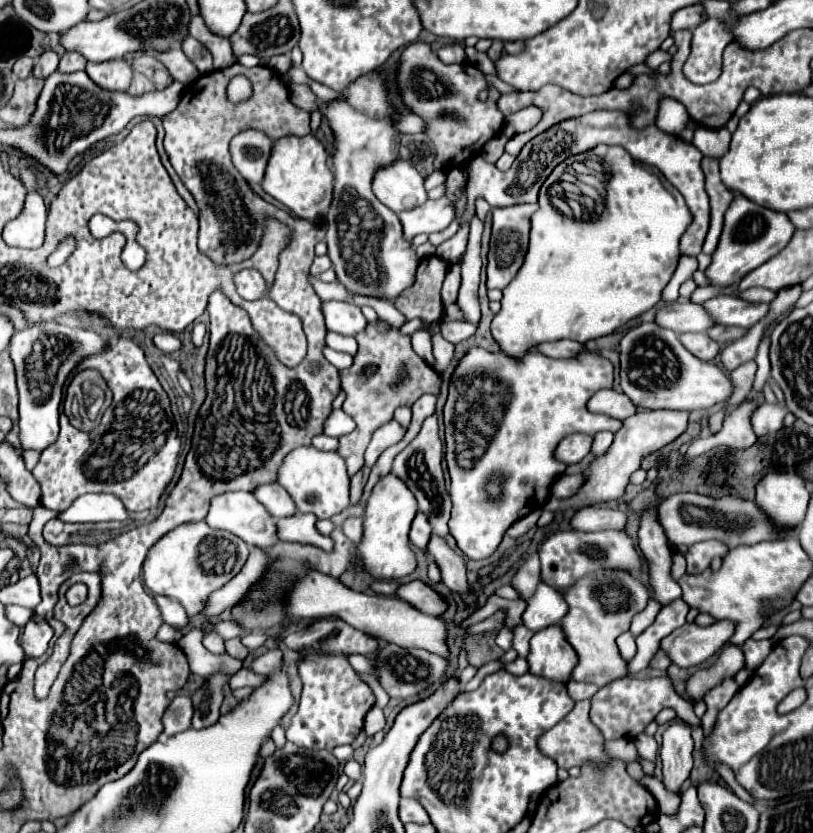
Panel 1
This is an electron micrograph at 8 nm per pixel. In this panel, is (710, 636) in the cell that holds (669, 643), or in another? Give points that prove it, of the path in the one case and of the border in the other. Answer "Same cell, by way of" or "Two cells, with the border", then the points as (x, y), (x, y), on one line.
Same cell, by way of (669, 642), (672, 636)

